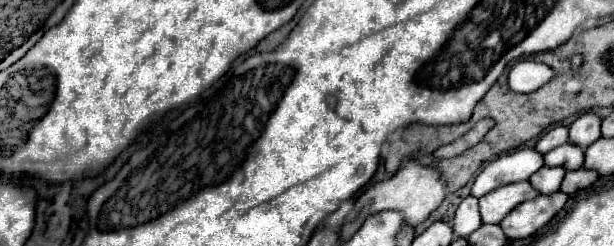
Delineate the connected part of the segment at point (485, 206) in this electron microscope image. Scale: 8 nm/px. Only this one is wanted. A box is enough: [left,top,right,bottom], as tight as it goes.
[480,182,538,224]

